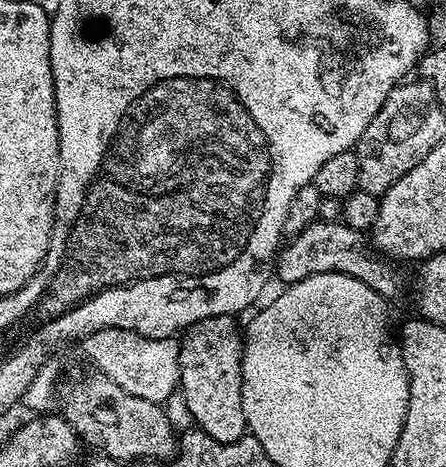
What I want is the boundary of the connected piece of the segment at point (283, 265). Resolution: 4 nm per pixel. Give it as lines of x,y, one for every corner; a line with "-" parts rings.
318,221
307,225
307,229
292,236
278,250
275,275
276,278
281,278
282,284
285,285
323,273
350,275
375,289
375,293
379,293
386,301
393,301
401,295
401,275
392,265
394,266
384,254
374,250
370,240
362,232
351,229
343,221

